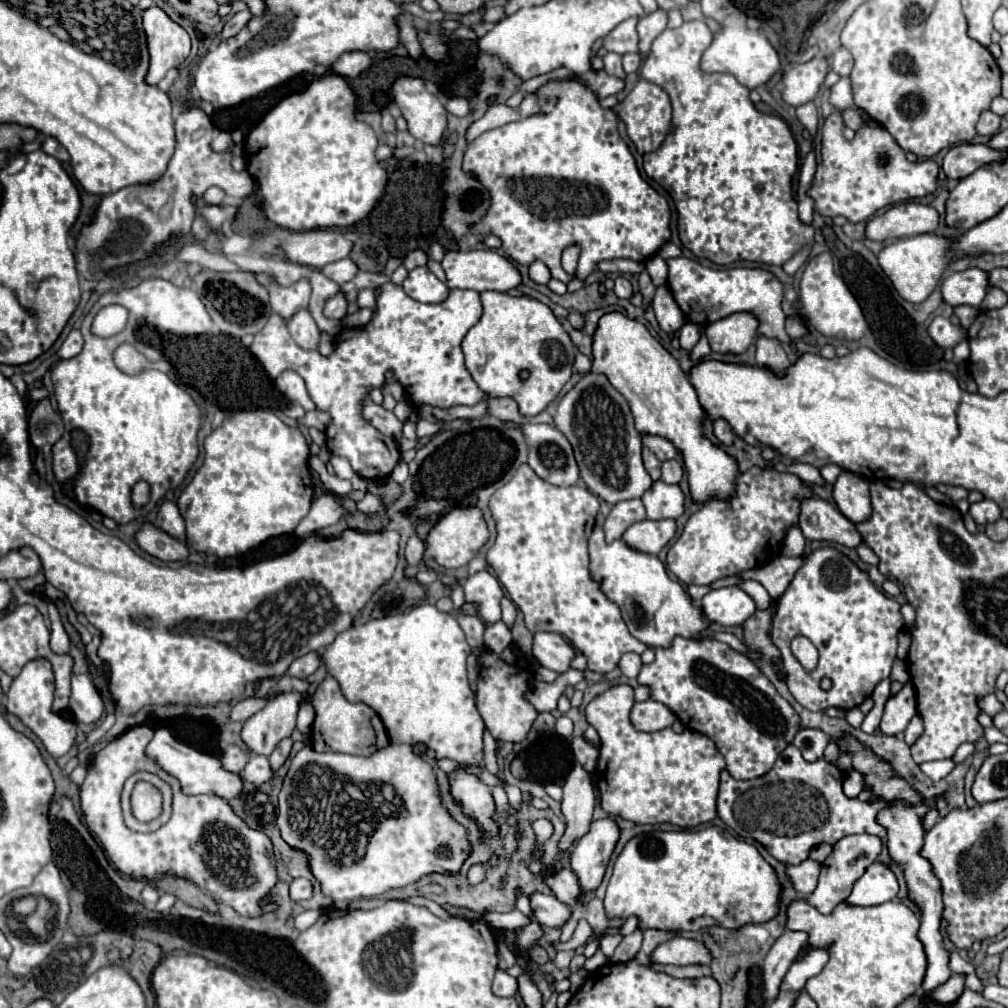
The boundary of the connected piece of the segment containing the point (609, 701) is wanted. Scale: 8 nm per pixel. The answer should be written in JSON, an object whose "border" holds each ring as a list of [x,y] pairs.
{"border":[[[613,686],[591,700],[585,710],[589,724],[601,736],[599,762],[597,770],[593,772],[601,796],[601,808],[611,816],[619,816],[635,824],[671,822],[681,828],[695,828],[699,824],[711,822],[717,816],[719,772],[725,768],[725,758],[719,754],[715,742],[693,730],[685,730],[683,734],[675,734],[671,728],[659,732],[637,732],[629,722],[629,710],[633,702],[635,698],[631,686]]]}

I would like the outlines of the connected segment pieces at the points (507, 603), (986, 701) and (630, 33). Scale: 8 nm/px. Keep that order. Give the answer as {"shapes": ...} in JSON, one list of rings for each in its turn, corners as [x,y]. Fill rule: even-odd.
{"shapes":[[[[503,598],[501,600],[501,622],[505,622],[511,628],[515,622],[515,614],[517,614],[515,604],[509,598]]],[[[987,694],[987,696],[979,698],[979,710],[993,716],[993,714],[997,714],[1001,710],[1001,702],[995,698],[995,694]]],[[[633,16],[625,22],[621,22],[615,30],[611,30],[605,40],[603,40],[603,46],[609,50],[609,52],[615,52],[615,54],[627,54],[627,52],[637,52],[637,44],[639,44],[639,36],[637,36],[637,26],[639,18]]]]}

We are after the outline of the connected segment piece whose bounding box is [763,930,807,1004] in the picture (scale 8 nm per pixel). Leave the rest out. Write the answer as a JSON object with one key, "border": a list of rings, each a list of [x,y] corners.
{"border":[[[787,930],[769,950],[769,954],[763,962],[763,998],[765,998],[765,1004],[771,1004],[775,1000],[775,994],[779,994],[783,974],[787,974],[793,958],[805,946],[805,942],[807,942],[805,932]]]}

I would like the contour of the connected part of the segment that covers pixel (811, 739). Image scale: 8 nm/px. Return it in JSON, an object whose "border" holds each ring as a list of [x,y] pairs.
{"border":[[[805,728],[797,732],[797,736],[793,738],[793,744],[801,750],[807,762],[815,762],[823,758],[823,750],[829,744],[829,736],[817,728]]]}

